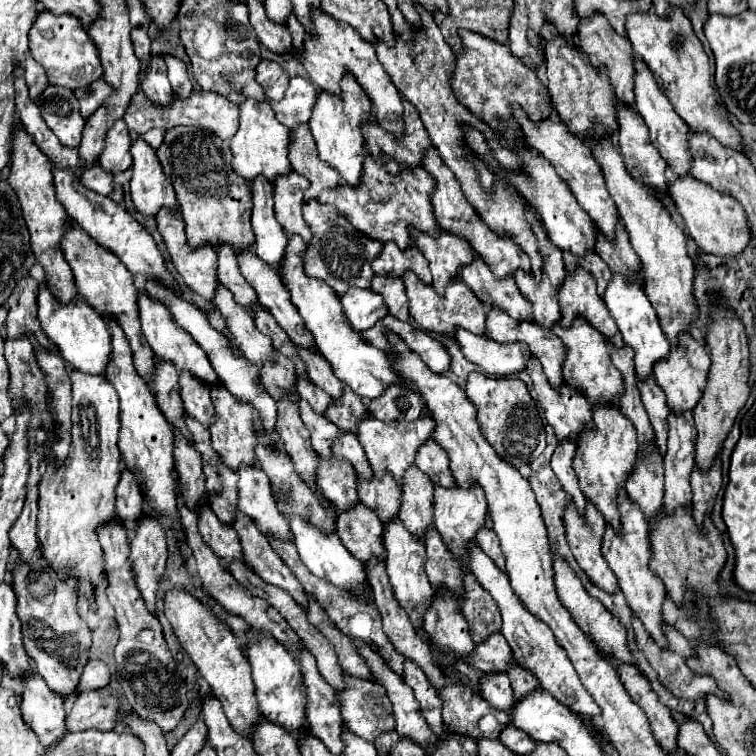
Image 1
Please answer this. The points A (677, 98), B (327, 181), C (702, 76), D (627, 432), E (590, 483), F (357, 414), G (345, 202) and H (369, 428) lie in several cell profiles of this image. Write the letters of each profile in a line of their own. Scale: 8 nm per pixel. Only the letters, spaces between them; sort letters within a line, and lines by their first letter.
A C
B
D E
F
G
H

